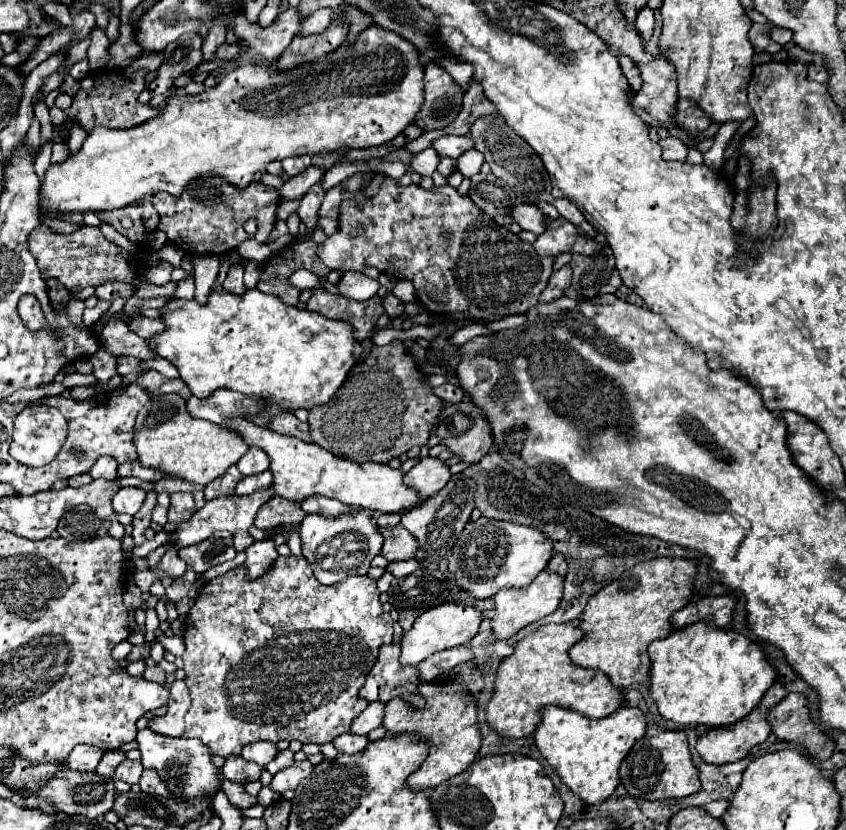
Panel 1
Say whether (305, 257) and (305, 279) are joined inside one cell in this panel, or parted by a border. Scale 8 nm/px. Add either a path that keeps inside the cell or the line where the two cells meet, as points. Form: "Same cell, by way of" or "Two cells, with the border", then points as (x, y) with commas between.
Two cells, with the border (301, 291), (293, 286), (288, 286), (286, 282), (286, 278), (292, 272), (300, 268), (306, 268), (306, 270), (313, 272), (319, 277)

